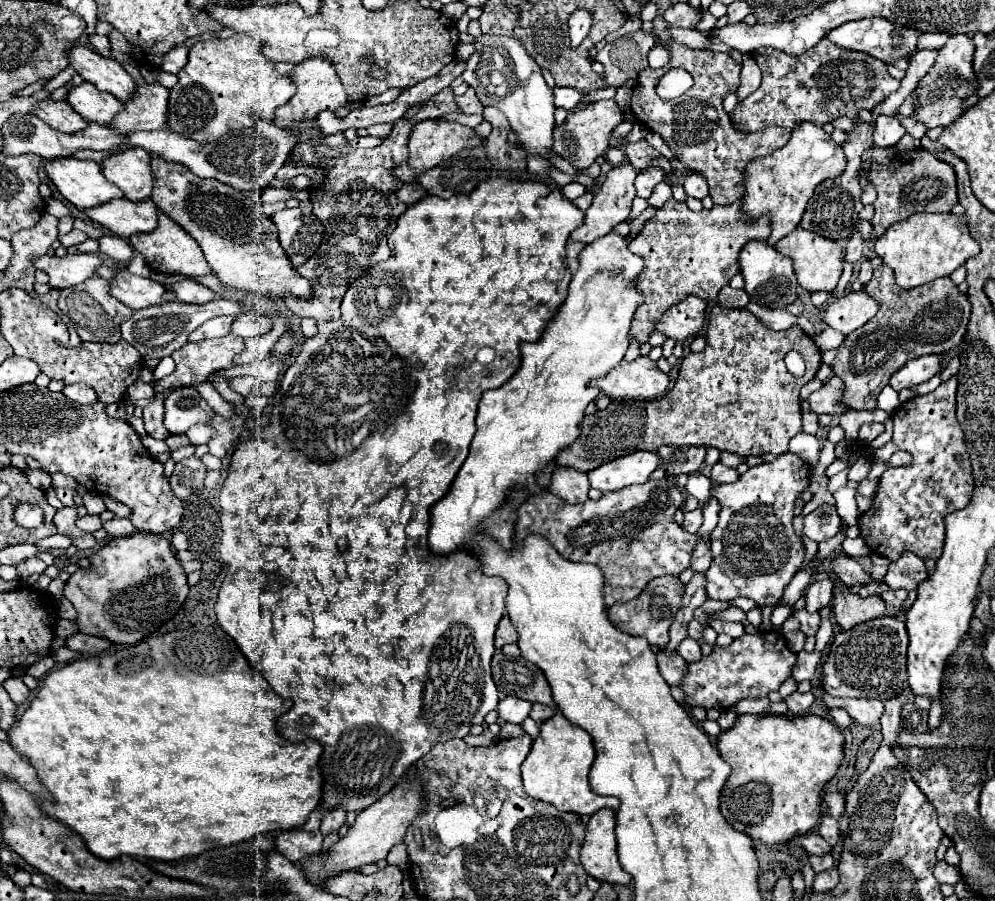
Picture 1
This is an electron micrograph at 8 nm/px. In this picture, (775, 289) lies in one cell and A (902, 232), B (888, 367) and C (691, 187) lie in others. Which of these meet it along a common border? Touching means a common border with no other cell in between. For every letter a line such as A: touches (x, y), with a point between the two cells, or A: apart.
A: apart
B: apart
C: apart

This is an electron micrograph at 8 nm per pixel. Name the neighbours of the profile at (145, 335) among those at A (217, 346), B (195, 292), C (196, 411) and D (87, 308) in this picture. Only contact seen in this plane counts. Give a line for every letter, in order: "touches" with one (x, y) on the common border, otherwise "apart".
A: touches (179, 348)
B: touches (193, 303)
C: apart
D: touches (123, 322)

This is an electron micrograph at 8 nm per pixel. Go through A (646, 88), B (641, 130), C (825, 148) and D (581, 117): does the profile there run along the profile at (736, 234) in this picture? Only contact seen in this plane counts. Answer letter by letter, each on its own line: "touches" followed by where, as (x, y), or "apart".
A: touches (727, 204)
B: apart
C: touches (756, 219)
D: apart

